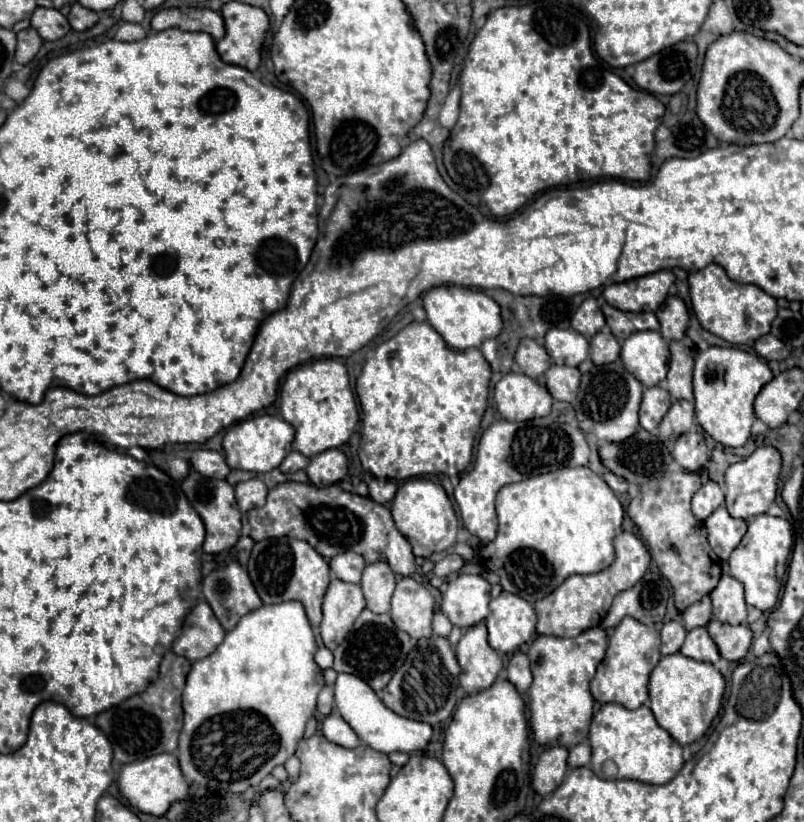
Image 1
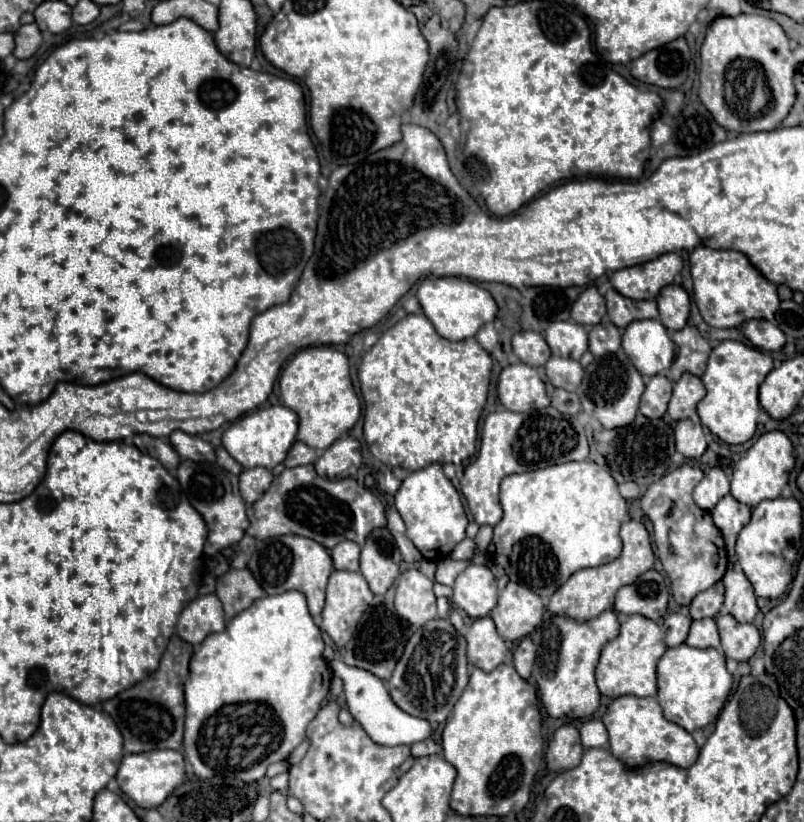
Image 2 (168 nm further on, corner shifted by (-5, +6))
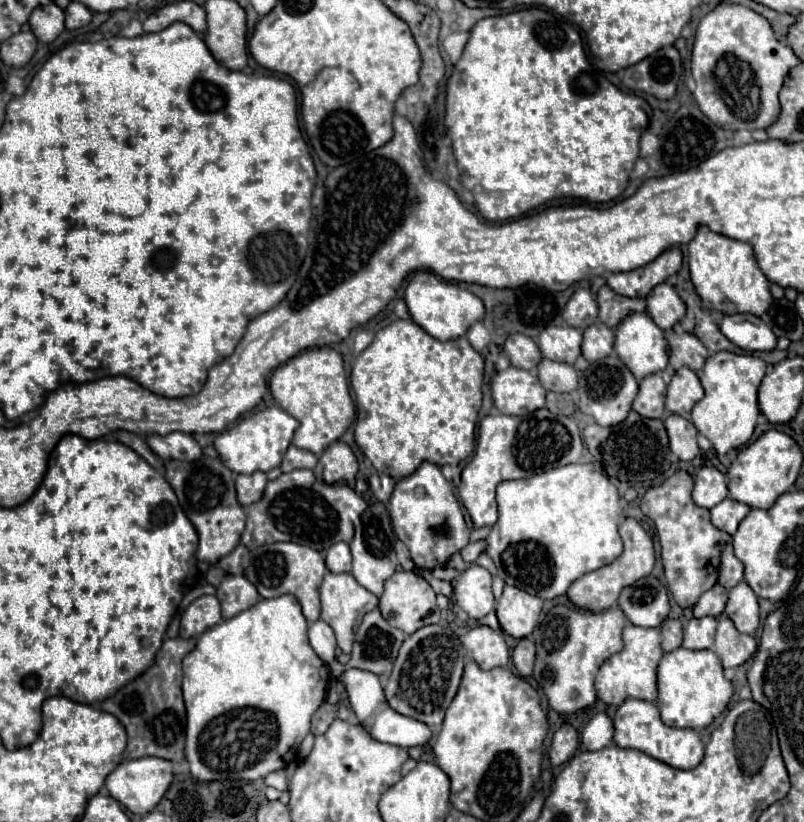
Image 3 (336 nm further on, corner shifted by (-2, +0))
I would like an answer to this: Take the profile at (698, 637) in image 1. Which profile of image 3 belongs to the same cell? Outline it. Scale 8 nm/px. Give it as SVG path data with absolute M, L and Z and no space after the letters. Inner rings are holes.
M701 617L701 619L689 619L689 625L685 629L683 647L685 649L713 649L713 637L715 637L717 619L715 617Z

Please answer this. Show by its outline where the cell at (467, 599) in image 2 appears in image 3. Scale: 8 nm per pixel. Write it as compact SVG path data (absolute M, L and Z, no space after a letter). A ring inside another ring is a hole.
M471 565L457 579L455 593L457 605L471 617L481 619L495 609L495 597L491 591L491 573L485 567Z

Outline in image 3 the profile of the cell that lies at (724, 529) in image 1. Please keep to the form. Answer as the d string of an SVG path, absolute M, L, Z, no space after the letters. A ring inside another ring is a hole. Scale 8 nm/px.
M727 497L727 499L723 499L721 503L717 503L717 505L711 509L711 523L713 523L717 529L721 529L721 531L733 535L733 533L737 531L739 523L741 523L741 519L743 519L747 513L749 513L749 505L743 505L743 503L739 503L739 501Z

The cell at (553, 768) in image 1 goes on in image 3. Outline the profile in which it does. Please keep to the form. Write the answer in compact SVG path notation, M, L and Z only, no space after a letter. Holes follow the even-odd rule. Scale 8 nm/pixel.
M561 725L557 729L557 733L553 735L553 741L551 741L551 749L549 749L549 759L555 767L563 765L565 761L569 761L575 751L579 747L579 733L575 727L571 725Z

